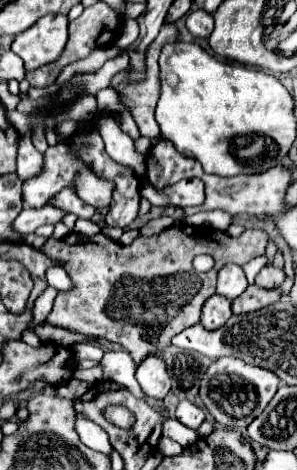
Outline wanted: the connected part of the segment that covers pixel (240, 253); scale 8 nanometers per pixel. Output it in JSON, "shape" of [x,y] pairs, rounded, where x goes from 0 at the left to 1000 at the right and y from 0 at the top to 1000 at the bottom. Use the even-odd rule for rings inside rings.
{"shape":[[[586,479],[532,500],[465,504],[465,509],[451,509],[444,521],[404,521],[397,513],[377,513],[357,500],[343,500],[343,509],[290,504],[269,496],[236,496],[215,509],[168,504],[148,517],[141,534],[162,547],[222,555],[222,577],[236,589],[249,589],[256,611],[236,623],[195,623],[182,657],[168,662],[155,687],[215,696],[215,700],[236,700],[236,704],[256,704],[276,713],[316,713],[316,717],[343,717],[364,726],[391,726],[438,747],[444,764],[465,777],[492,755],[512,755],[519,747],[566,738],[579,713],[599,713],[626,696],[660,691],[673,683],[673,657],[680,657],[687,640],[727,623],[727,577],[754,560],[822,564],[842,551],[882,543],[902,513],[909,513],[902,496],[882,487],[828,487],[795,509],[754,491],[714,487],[707,479],[673,479],[673,483]],[[680,538],[714,543],[727,555],[727,568],[700,581],[660,581],[646,568],[646,551]]]}

